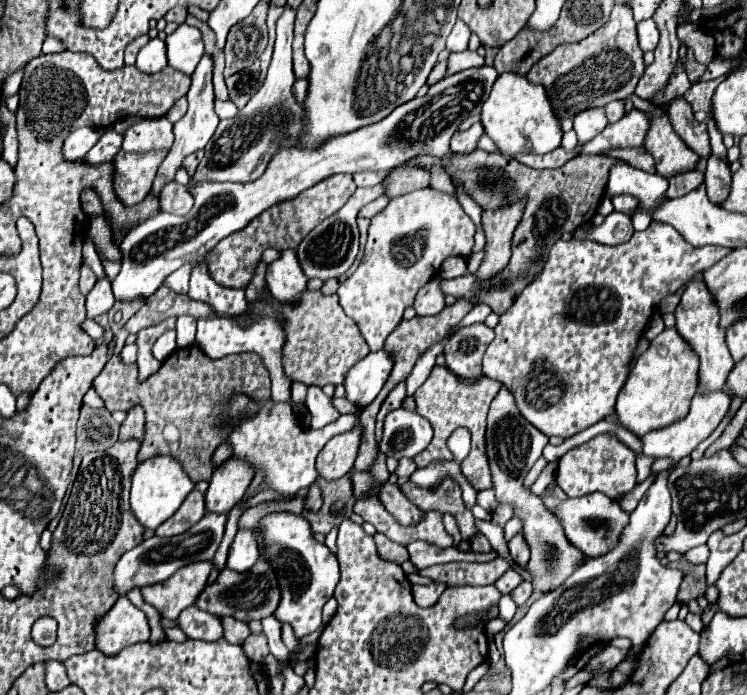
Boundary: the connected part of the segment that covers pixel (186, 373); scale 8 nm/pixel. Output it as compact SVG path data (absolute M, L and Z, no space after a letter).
M197 346L173 352L159 372L149 380L137 380L137 366L123 366L113 356L101 374L93 380L95 392L105 400L107 410L129 410L133 404L141 404L145 410L145 437L141 442L137 462L145 462L153 456L173 456L193 482L209 480L213 474L211 454L221 444L213 432L209 432L209 416L213 404L225 400L229 392L249 392L249 396L271 396L271 380L267 368L259 356L231 354L219 360L211 360Z

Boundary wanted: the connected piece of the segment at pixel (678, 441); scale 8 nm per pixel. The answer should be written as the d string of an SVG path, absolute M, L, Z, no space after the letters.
M713 392L713 394L707 394L707 396L695 394L693 400L691 400L691 410L685 416L685 420L679 420L677 424L671 424L669 428L649 432L649 434L645 434L641 438L641 444L643 444L641 454L651 456L655 460L671 458L671 460L679 462L683 456L689 456L719 426L719 422L723 420L723 416L729 410L729 404L731 404L731 400L729 400L729 396L725 392Z

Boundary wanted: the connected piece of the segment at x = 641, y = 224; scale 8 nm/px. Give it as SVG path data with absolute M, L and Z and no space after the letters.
M619 162L611 168L609 184L607 184L607 198L619 196L619 194L631 194L639 200L637 212L631 214L633 228L635 230L645 230L651 222L653 212L667 202L667 188L669 182L657 174L647 174L641 172L625 162Z

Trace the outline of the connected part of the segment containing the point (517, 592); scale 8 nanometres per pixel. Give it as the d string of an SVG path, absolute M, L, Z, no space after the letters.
M523 580L523 582L521 582L521 584L511 592L511 596L513 596L513 600L515 600L517 606L523 606L523 604L527 602L527 598L531 596L531 592L533 592L531 584L529 584L527 580Z

